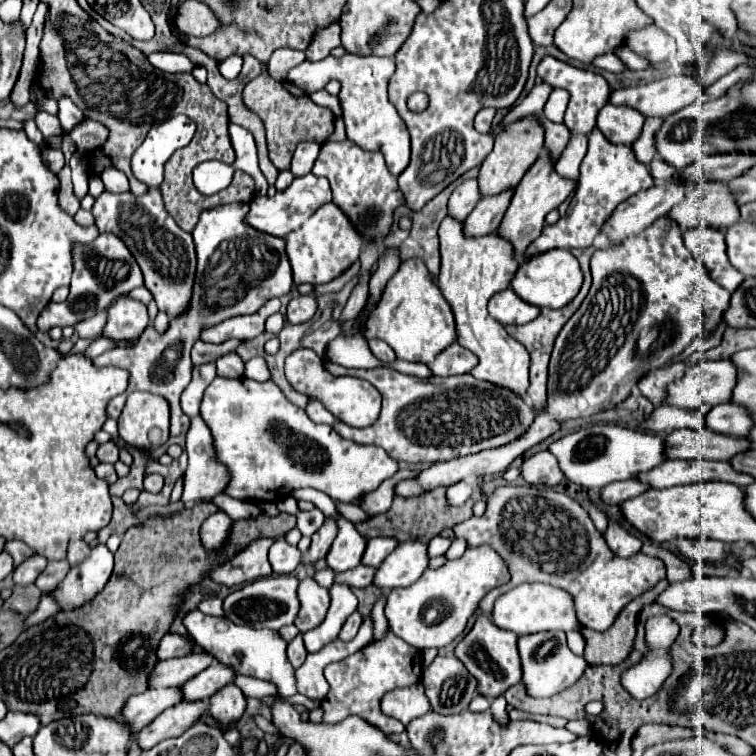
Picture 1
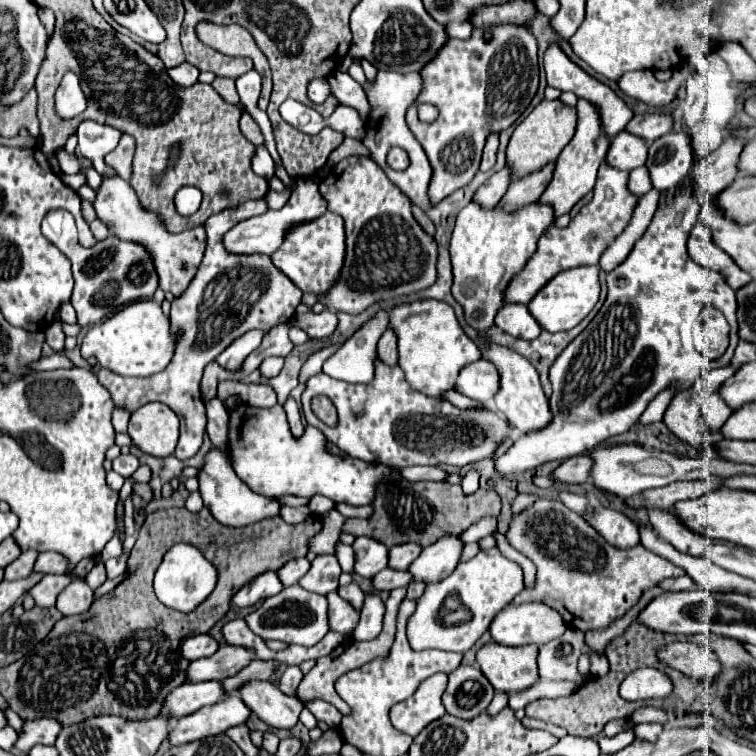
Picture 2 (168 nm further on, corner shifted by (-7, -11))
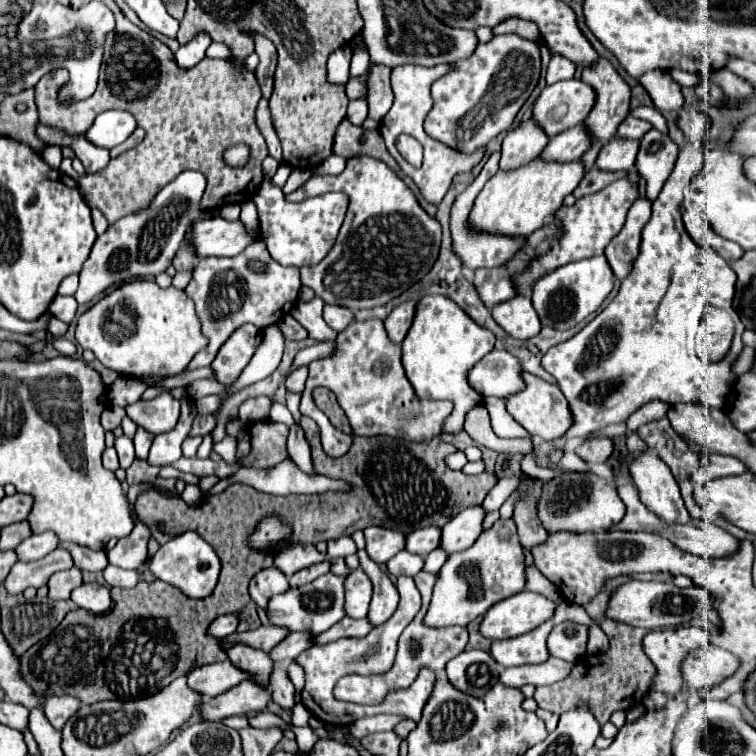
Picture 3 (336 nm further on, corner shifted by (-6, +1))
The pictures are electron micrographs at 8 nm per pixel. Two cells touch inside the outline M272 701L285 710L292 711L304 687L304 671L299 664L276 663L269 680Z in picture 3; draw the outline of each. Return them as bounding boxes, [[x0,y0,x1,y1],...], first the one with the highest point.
[[287,661,304,697],[269,663,298,711]]

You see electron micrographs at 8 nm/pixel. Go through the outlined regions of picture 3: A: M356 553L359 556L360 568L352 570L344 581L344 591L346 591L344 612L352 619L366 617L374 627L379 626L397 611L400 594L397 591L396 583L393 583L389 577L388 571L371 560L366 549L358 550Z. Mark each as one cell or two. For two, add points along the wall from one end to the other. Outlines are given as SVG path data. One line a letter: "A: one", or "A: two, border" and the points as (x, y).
A: two, border (360, 567), (371, 583), (371, 599), (368, 605), (367, 616)

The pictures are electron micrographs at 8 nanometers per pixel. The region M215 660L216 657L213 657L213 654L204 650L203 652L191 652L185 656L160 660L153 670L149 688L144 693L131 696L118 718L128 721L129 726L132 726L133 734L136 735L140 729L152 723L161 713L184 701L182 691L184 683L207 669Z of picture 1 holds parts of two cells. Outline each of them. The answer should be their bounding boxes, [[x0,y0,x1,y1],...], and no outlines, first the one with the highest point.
[[149,650,216,689],[118,686,184,735]]

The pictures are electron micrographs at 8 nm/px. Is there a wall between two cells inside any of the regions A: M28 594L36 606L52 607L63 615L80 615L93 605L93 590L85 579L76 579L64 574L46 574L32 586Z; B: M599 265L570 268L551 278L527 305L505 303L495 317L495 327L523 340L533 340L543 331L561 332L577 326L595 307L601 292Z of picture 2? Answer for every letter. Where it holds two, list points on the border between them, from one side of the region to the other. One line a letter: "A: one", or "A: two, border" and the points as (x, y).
A: two, border (73, 578), (56, 597), (55, 605)
B: two, border (527, 305), (527, 310), (543, 330)

